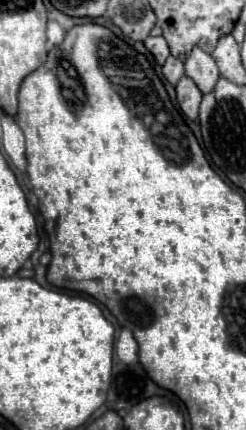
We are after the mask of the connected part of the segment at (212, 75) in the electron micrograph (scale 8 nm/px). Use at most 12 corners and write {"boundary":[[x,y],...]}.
{"boundary":[[200,48],[184,62],[202,94],[220,78],[214,58]]}

